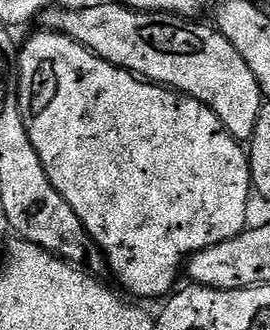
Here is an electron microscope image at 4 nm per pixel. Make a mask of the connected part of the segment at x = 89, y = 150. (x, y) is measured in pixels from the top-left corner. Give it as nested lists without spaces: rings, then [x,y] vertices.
[[[40,30],[37,36],[30,37],[22,44],[18,52],[18,71],[20,111],[24,113],[24,125],[30,134],[30,142],[34,142],[34,150],[38,150],[38,158],[42,158],[42,166],[54,190],[58,190],[58,194],[62,194],[62,198],[70,202],[70,210],[78,214],[82,226],[86,226],[90,238],[94,238],[94,242],[104,253],[104,259],[108,261],[108,272],[116,275],[117,282],[121,284],[119,287],[129,297],[139,298],[141,301],[152,300],[155,296],[167,297],[177,287],[176,279],[182,276],[182,269],[189,256],[198,250],[218,246],[218,242],[226,242],[245,231],[249,223],[248,192],[250,196],[252,188],[252,166],[248,163],[248,153],[245,145],[232,137],[226,126],[222,126],[218,117],[202,102],[173,92],[171,88],[139,79],[125,68],[119,68],[98,58],[91,50],[74,42],[70,37],[51,30]]]

